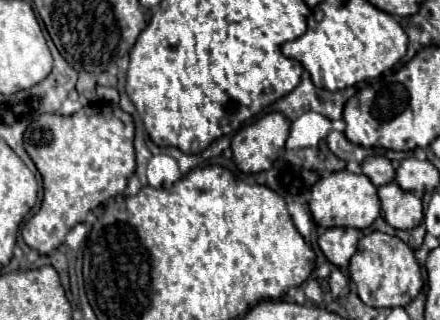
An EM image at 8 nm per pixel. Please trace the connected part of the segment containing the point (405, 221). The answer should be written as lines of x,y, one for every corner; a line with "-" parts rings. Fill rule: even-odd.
396,182
378,188
384,220
396,230
412,230
422,220
422,202
414,192
398,188

